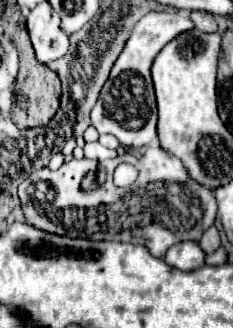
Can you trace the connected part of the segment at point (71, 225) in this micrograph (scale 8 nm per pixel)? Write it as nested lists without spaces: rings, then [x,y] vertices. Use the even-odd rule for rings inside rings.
[[[159,144],[149,146],[141,158],[135,158],[133,154],[119,154],[115,164],[119,162],[129,162],[139,170],[139,178],[135,180],[135,186],[117,188],[113,184],[111,170],[103,170],[99,162],[85,160],[85,158],[83,160],[71,158],[69,162],[63,162],[63,166],[57,172],[51,172],[49,168],[35,170],[19,188],[19,198],[27,222],[31,222],[41,230],[69,236],[69,238],[121,240],[121,242],[143,244],[155,258],[163,258],[173,244],[179,244],[183,240],[199,242],[203,232],[215,222],[217,202],[213,192],[205,190],[195,180],[191,180],[187,176],[187,170],[183,168],[183,162],[177,156],[171,156],[165,150],[161,150]]]

